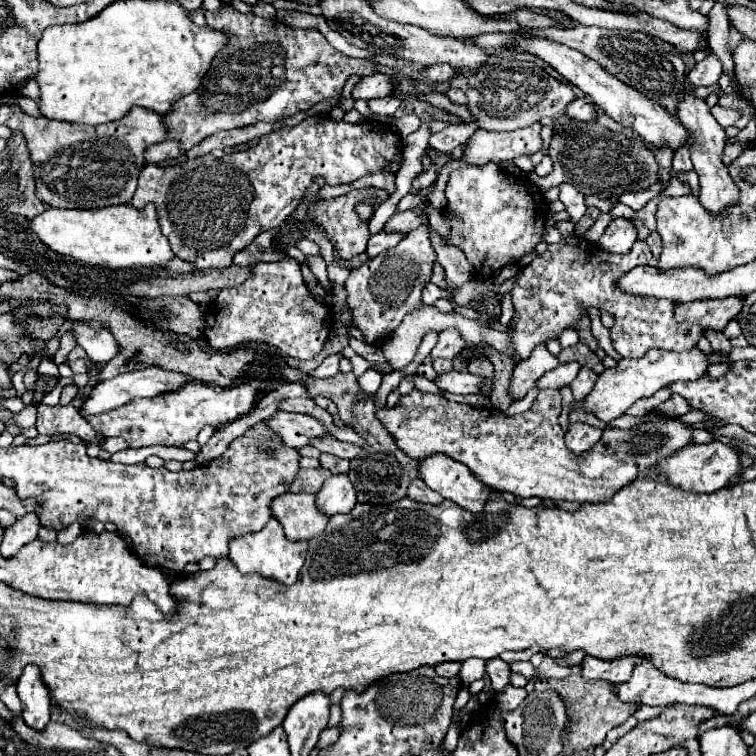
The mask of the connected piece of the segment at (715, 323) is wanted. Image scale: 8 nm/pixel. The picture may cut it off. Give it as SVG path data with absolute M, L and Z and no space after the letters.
M742 297L726 299L698 299L690 303L676 305L676 319L688 319L700 323L704 329L722 331L730 319L734 319L742 309Z

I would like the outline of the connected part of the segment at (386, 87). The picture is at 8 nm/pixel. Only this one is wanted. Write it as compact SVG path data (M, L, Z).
M376 73L376 75L368 75L362 77L360 83L352 89L352 97L354 99L380 99L386 95L394 95L394 79L390 79L390 75L384 73Z

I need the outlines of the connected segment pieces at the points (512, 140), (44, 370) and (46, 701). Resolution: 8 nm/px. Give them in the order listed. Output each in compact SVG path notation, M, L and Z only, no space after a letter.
M540 123L506 133L490 133L480 129L466 143L468 149L464 153L464 159L472 165L484 165L488 161L500 163L512 161L522 155L534 155L544 149L540 131L542 131Z
M43 359L42 363L37 367L37 373L45 376L55 376L60 379L58 367L51 359Z
M26 665L18 679L18 697L22 701L22 719L28 727L42 731L50 721L50 691L42 683L42 673L34 665Z

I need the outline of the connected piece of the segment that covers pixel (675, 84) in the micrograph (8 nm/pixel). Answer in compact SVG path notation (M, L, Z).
M576 23L570 29L558 29L558 27L546 27L546 29L530 29L530 37L540 35L550 41L568 45L570 49L576 49L584 53L586 57L594 59L598 65L602 65L610 75L620 79L622 83L636 87L636 91L642 91L650 101L662 103L670 115L676 115L678 103L682 103L682 95L686 95L686 65L680 59L680 55L668 53L652 39L642 35L640 31L608 31L600 27L584 27Z

